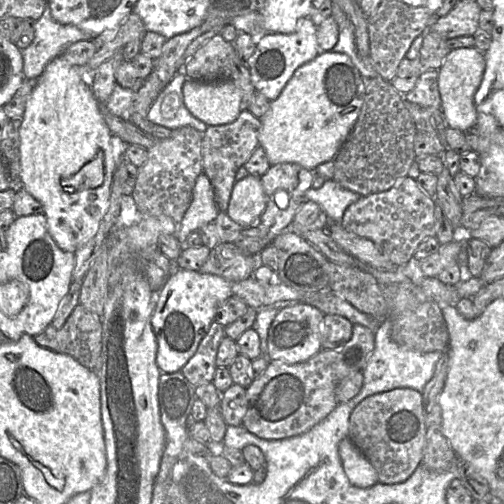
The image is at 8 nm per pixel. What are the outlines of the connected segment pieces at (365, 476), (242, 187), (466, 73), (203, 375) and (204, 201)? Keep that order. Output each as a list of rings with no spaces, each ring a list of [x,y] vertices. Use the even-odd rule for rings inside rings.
[[[349,437],[340,441],[338,452],[344,472],[352,485],[367,488],[378,482],[375,468]]]
[[[248,175],[233,187],[226,214],[243,227],[257,224],[267,205],[260,176]]]
[[[465,47],[449,52],[439,69],[438,86],[442,111],[448,126],[461,131],[473,131],[477,121],[474,95],[481,84],[486,61],[484,53],[475,47]]]
[[[213,322],[201,340],[197,351],[182,368],[182,374],[195,387],[211,383],[216,369],[216,357],[221,341],[226,337],[225,327]]]
[[[202,173],[196,179],[191,204],[175,233],[176,239],[183,245],[191,232],[205,224],[214,222],[219,214],[215,193],[208,177]]]

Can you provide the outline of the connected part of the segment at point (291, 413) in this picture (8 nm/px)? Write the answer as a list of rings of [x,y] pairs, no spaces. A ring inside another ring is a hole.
[[[354,324],[351,339],[342,347],[322,349],[306,361],[289,364],[281,360],[270,361],[265,372],[246,388],[246,413],[242,425],[260,438],[277,440],[300,435],[328,416],[338,405],[335,390],[338,383],[348,375],[363,371],[375,347],[375,332]]]

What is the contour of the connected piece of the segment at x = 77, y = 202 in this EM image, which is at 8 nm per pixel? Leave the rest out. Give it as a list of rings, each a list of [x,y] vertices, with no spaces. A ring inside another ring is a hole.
[[[63,55],[47,64],[27,101],[19,145],[20,185],[42,204],[48,231],[59,248],[72,253],[96,235],[109,208],[114,175],[120,166],[113,157],[112,133],[104,121],[99,102],[91,88],[85,85],[78,67],[69,63]],[[97,156],[104,170],[102,184],[95,188],[72,189],[71,176]]]

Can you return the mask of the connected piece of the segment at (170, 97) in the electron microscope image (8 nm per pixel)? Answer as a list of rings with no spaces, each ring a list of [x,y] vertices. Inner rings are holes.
[[[182,69],[182,73],[177,73],[153,101],[146,113],[147,119],[171,130],[191,126],[205,132],[209,126],[196,118],[185,106],[183,85],[186,81],[187,77]]]

